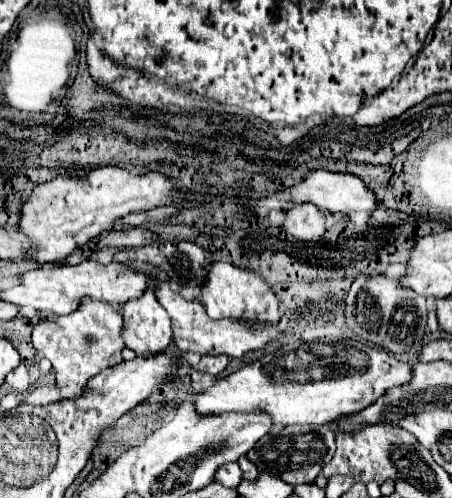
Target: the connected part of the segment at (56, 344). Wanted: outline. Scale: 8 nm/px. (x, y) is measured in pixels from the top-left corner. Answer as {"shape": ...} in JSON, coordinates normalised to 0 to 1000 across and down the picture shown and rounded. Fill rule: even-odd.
{"shape":[[[190,596],[190,604],[181,604],[164,629],[137,633],[124,645],[93,641],[84,653],[75,653],[71,689],[115,729],[124,777],[137,797],[173,797],[208,753],[270,725],[265,705],[274,701],[274,689],[265,681],[265,661],[265,624],[230,604],[199,604],[199,596]],[[195,681],[204,681],[204,689],[195,689]]]}

